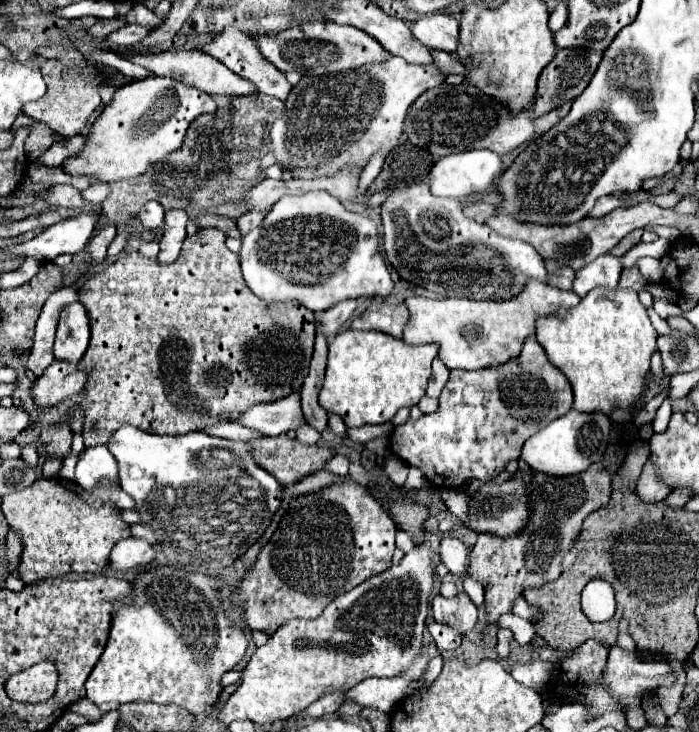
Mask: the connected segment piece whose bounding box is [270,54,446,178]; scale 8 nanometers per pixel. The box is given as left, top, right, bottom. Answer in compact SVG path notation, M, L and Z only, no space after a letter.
M390 54L384 62L364 64L358 68L322 74L322 76L304 76L286 100L284 114L274 122L270 138L274 144L274 154L278 164L284 170L290 170L294 178L320 178L332 176L348 162L358 162L366 166L372 154L380 150L392 150L398 144L398 136L404 132L404 120L408 108L418 96L426 90L440 86L446 80L446 74L434 64L410 64L404 58Z

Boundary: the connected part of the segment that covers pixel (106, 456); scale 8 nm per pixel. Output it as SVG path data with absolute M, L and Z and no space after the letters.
M106 446L86 448L80 454L76 464L76 482L86 490L94 490L100 498L118 504L122 510L136 508L134 498L118 486L118 466L114 456L106 452Z

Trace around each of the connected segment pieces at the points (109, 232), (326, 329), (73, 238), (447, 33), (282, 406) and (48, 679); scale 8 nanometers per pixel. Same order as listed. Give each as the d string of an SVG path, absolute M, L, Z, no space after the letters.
M106 224L102 226L102 230L90 240L88 244L88 252L90 252L90 264L98 264L102 260L106 260L106 250L110 246L110 242L116 236L116 226L114 224Z
M350 298L350 300L342 300L342 302L338 302L336 306L324 310L324 312L318 316L318 320L322 322L322 332L324 332L326 336L334 336L336 330L354 314L356 302L358 302L358 300Z
M78 214L44 230L40 236L4 250L11 256L25 255L38 258L42 264L52 262L60 254L80 254L98 222L98 214Z
M434 12L412 22L410 30L414 38L418 38L426 48L456 52L458 20L444 12Z
M290 394L276 402L254 404L248 410L240 412L238 416L230 416L228 420L238 422L264 436L286 434L290 430L296 430L304 422L298 394Z
M40 660L28 670L22 670L8 678L4 686L10 699L17 702L32 703L50 700L56 692L58 672L52 660Z

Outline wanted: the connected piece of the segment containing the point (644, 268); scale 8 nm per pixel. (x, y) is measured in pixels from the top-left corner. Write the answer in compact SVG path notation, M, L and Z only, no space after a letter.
M652 257L640 258L636 265L648 282L660 283L663 280L663 270L658 259Z

